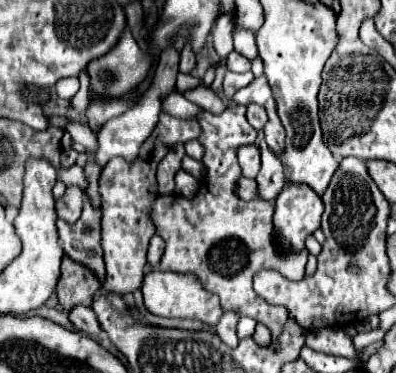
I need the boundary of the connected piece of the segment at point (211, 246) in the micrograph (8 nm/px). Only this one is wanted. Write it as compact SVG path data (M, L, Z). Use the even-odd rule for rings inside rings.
M228 71L224 77L224 93L230 99L230 105L224 113L212 115L204 111L200 115L200 143L206 149L202 159L206 167L206 177L202 181L200 191L194 199L186 199L180 195L160 195L156 203L150 207L150 219L156 227L156 233L166 241L166 249L160 261L162 271L178 271L178 273L194 273L204 289L216 293L224 311L236 309L242 315L256 319L270 327L272 337L276 339L282 333L284 323L288 321L288 309L280 305L270 305L260 299L260 295L252 289L252 277L260 269L276 269L280 273L290 273L292 279L304 277L304 265L308 251L296 251L296 255L280 255L280 247L276 247L272 215L274 205L268 201L244 201L236 193L238 179L242 177L240 165L236 159L236 147L250 145L256 141L256 129L246 121L246 107L232 101L232 95L246 87L254 75L248 73L232 73Z

